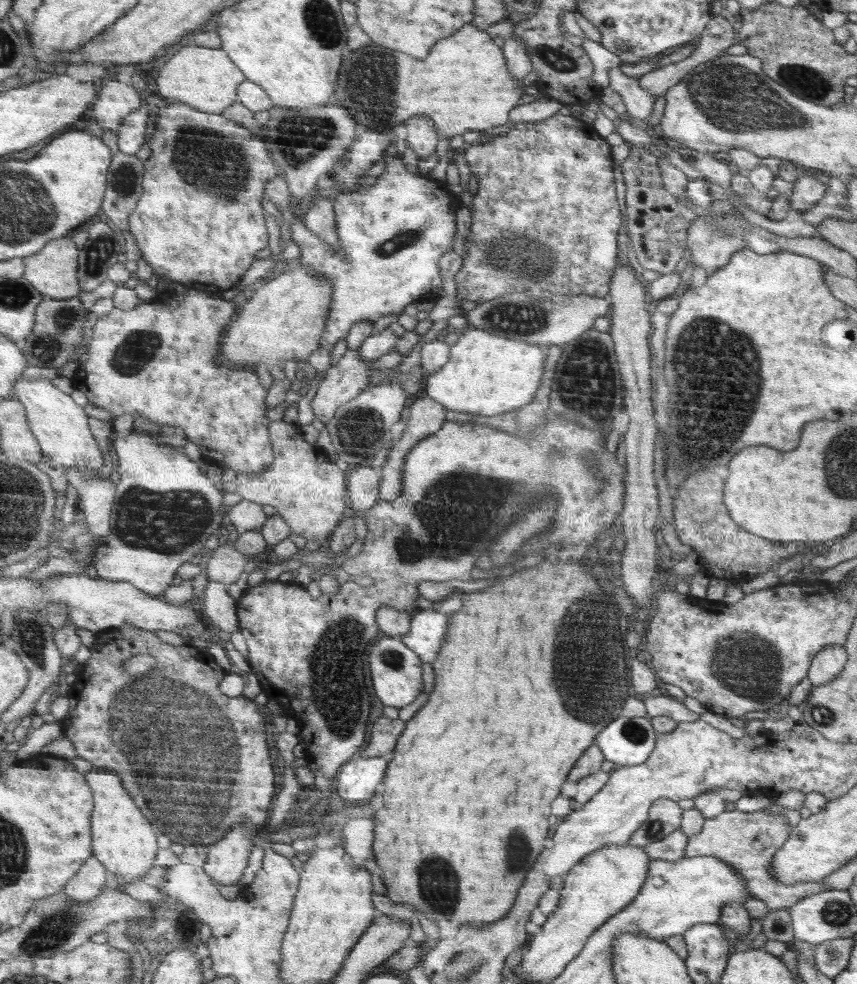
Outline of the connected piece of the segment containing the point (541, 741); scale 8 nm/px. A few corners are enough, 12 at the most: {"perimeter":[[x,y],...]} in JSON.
{"perimeter":[[588,566],[464,596],[373,817],[386,896],[506,917],[622,714]]}

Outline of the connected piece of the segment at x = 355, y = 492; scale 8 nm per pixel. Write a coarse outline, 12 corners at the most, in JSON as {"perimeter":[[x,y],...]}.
{"perimeter":[[350,468],[348,494],[353,515],[381,500],[380,469]]}

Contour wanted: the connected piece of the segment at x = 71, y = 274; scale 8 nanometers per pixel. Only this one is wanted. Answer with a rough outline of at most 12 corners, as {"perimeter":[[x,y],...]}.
{"perimeter":[[72,236],[26,257],[25,277],[47,298],[83,293]]}

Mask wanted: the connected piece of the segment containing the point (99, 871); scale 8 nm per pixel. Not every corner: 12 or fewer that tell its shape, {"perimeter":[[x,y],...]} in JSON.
{"perimeter":[[94,854],[68,884],[78,901],[99,898],[108,868]]}

